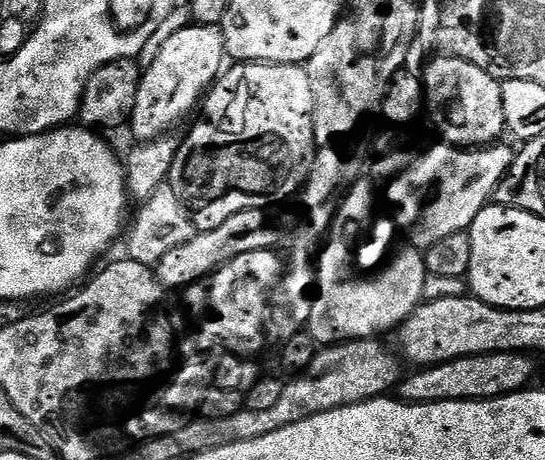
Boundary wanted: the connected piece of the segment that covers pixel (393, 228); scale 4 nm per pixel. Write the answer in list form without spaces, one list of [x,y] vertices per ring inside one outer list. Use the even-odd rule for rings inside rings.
[[[355,187],[348,189],[340,200],[339,212],[335,214],[330,234],[317,257],[317,296],[311,302],[309,333],[312,333],[323,347],[344,341],[375,339],[378,338],[378,333],[387,333],[390,329],[391,332],[398,330],[419,308],[424,300],[423,288],[426,287],[427,281],[429,282],[422,252],[407,248],[408,250],[399,249],[396,253],[387,253],[395,245],[397,226],[386,212],[379,213],[373,194],[358,193],[357,190]]]

